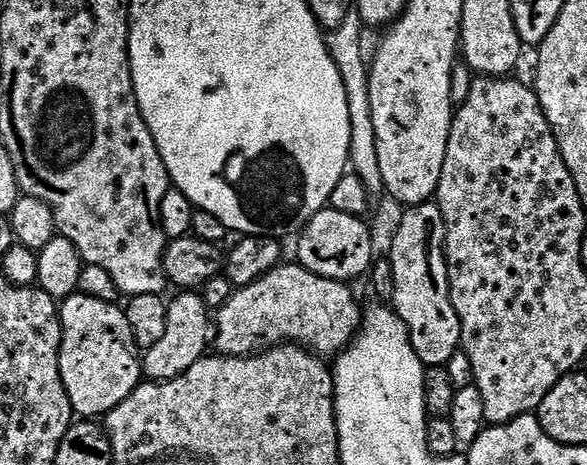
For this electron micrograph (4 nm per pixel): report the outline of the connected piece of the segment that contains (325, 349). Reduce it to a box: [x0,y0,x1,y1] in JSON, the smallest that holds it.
[214,262,362,358]

